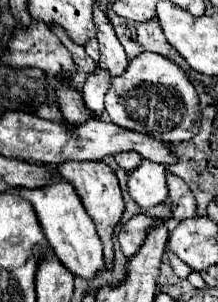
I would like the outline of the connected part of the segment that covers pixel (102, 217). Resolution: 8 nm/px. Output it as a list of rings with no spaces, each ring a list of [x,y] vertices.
[[[90,160],[90,162],[62,162],[56,166],[58,174],[64,176],[70,184],[74,184],[88,216],[94,220],[96,224],[96,232],[104,244],[104,260],[106,260],[106,268],[112,268],[112,232],[114,226],[120,222],[122,212],[124,212],[124,200],[122,200],[122,192],[116,180],[116,174],[110,170],[110,166],[102,160]]]

